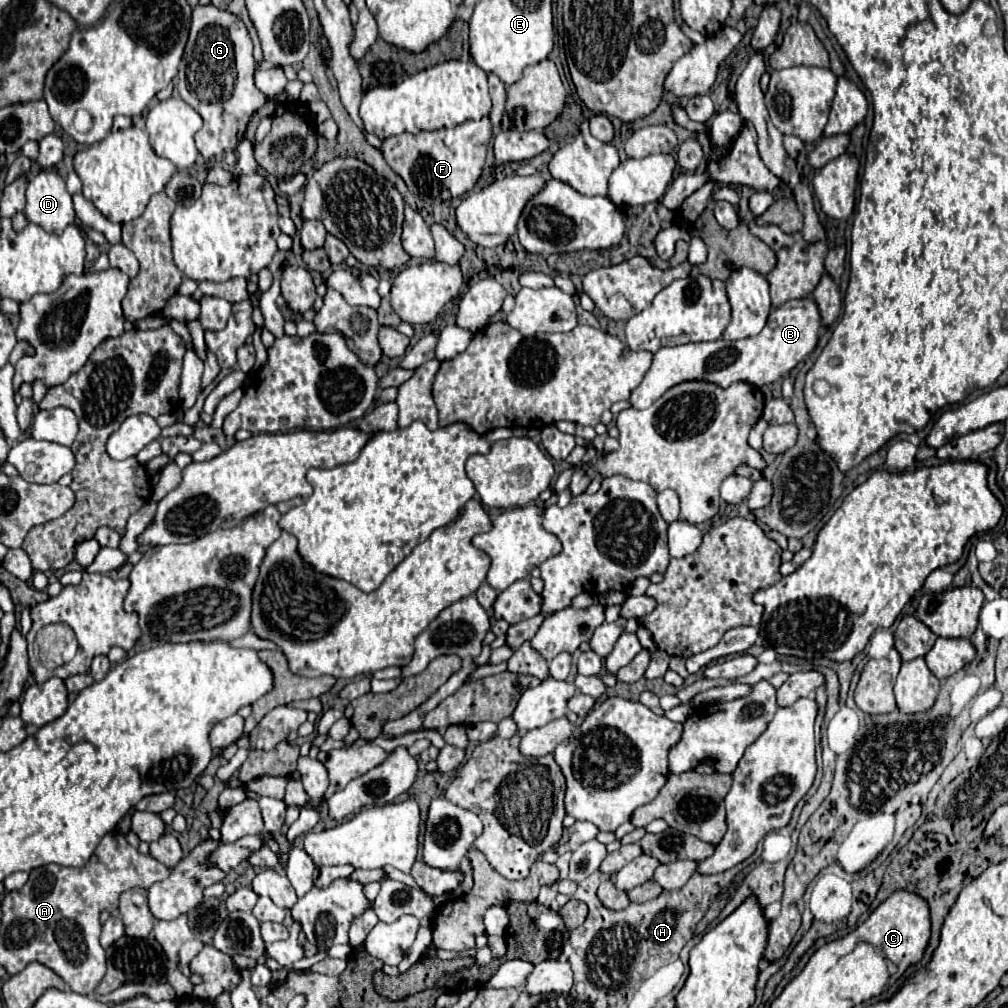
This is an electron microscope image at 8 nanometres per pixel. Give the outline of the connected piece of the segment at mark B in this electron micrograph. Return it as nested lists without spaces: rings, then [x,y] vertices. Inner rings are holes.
[[[813,299],[787,301],[775,307],[767,319],[767,325],[759,335],[745,337],[739,341],[709,341],[709,343],[687,343],[675,347],[663,347],[653,355],[653,363],[645,373],[639,387],[631,391],[629,403],[635,409],[647,409],[667,389],[683,381],[707,381],[727,389],[731,383],[743,381],[755,387],[771,385],[779,377],[785,377],[797,363],[801,363],[817,345],[817,333],[821,327],[821,315]]]

